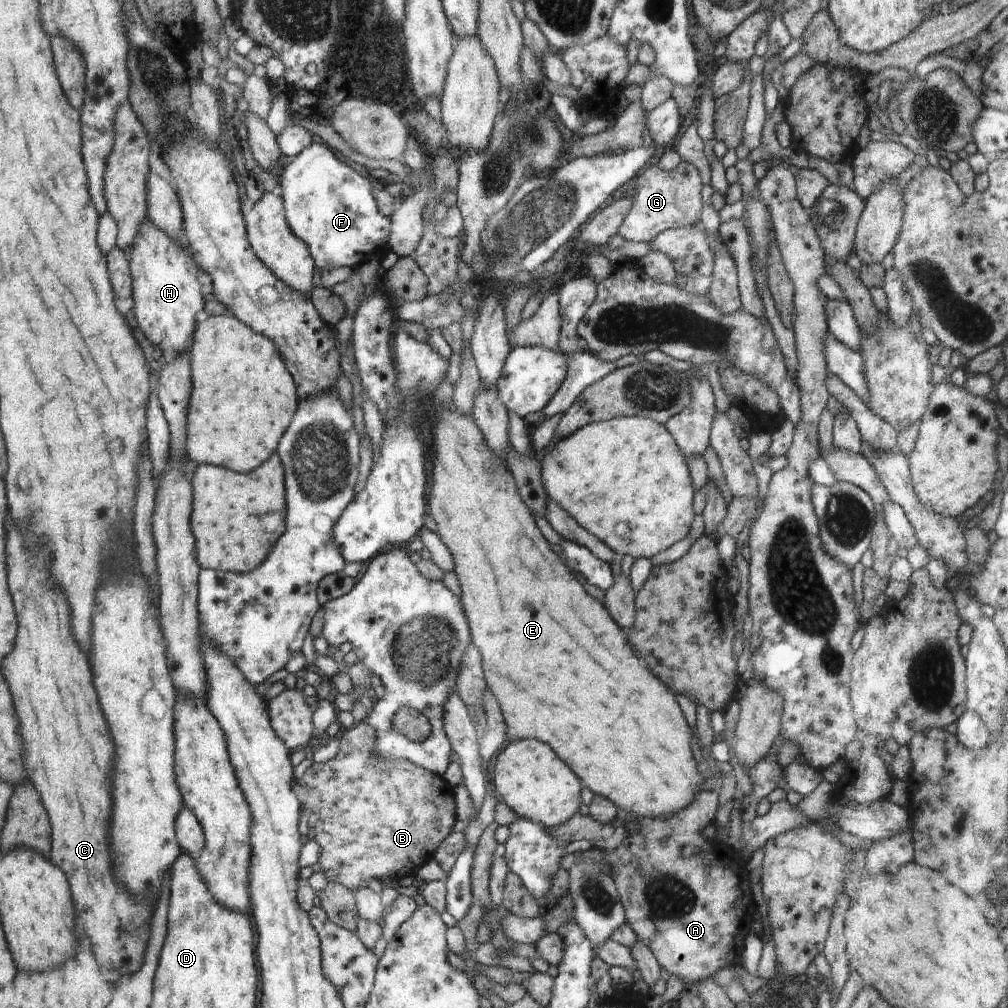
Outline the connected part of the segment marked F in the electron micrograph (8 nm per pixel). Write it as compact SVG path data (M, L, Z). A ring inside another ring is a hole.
M314 139L292 162L284 166L280 172L278 192L284 199L285 214L294 234L309 247L313 261L320 271L333 268L358 268L372 254L386 246L386 238L390 234L391 220L376 208L374 198L370 194L370 182L354 172L346 162L338 160L336 154L319 139Z

